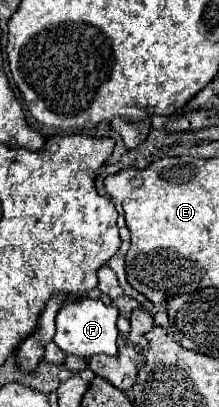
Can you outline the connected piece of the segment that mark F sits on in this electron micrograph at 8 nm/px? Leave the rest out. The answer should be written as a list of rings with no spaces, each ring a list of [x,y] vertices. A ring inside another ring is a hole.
[[[81,297],[77,301],[69,301],[61,307],[57,313],[57,333],[55,333],[55,345],[63,349],[69,355],[79,355],[79,357],[93,357],[93,355],[117,355],[117,319],[119,311],[117,307],[105,305],[101,299],[91,299],[91,297]]]

